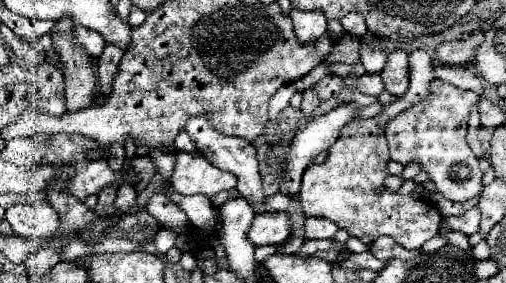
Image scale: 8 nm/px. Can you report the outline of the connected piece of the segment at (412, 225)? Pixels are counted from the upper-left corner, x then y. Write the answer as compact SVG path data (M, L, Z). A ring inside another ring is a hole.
M414 50L410 54L410 80L416 82L410 82L406 94L398 102L388 104L384 112L374 118L354 120L354 124L348 124L336 144L328 148L326 162L312 164L310 168L306 168L300 188L300 202L306 216L328 218L340 228L348 230L350 236L360 238L364 244L372 244L378 236L392 236L406 250L418 250L424 242L438 234L442 214L436 204L424 198L414 198L412 194L402 196L398 192L392 192L384 184L384 180L388 178L386 162L390 158L384 126L388 124L388 120L412 108L412 104L422 102L430 94L434 68L432 58L426 50Z

